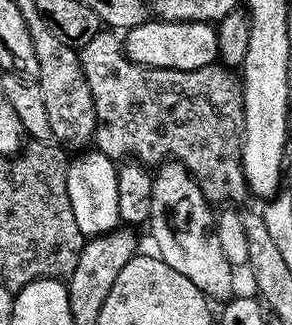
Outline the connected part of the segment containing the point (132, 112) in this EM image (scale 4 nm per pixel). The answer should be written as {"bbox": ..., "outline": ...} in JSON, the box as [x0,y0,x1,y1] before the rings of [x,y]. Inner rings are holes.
{"bbox":[78,30,248,206],"outline":[[[100,30],[85,47],[78,49],[79,61],[85,70],[85,78],[89,82],[89,90],[93,94],[93,106],[96,110],[97,126],[95,127],[94,147],[116,162],[123,162],[130,158],[132,161],[158,166],[168,160],[177,160],[184,164],[189,174],[201,186],[201,194],[205,194],[207,201],[213,206],[239,206],[243,199],[248,199],[247,179],[243,173],[241,150],[243,149],[243,127],[245,126],[245,106],[243,105],[243,81],[232,69],[216,62],[205,66],[201,70],[177,70],[176,68],[150,68],[144,64],[133,62],[126,52],[121,50],[121,40],[114,31]]]}

